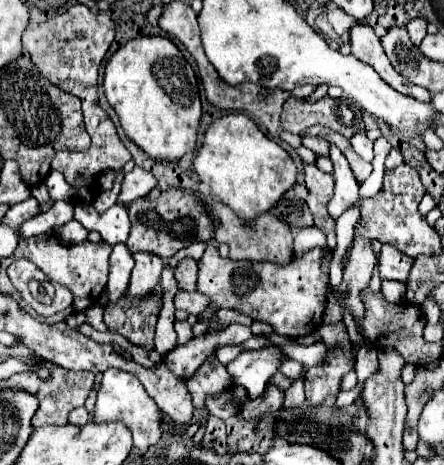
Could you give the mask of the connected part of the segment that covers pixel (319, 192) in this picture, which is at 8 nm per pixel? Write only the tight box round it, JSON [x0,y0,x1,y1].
[304,164,336,250]

